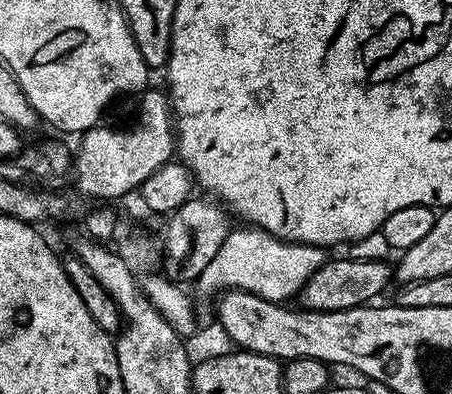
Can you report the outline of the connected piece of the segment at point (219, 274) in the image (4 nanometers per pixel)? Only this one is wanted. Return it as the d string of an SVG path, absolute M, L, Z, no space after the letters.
M249 225L239 228L239 231L238 228L231 230L224 245L220 245L220 253L212 257L208 269L196 280L196 287L204 294L217 296L227 291L247 291L261 299L285 304L289 300L286 298L293 291L295 294L310 275L328 261L327 252L321 247L287 243Z

